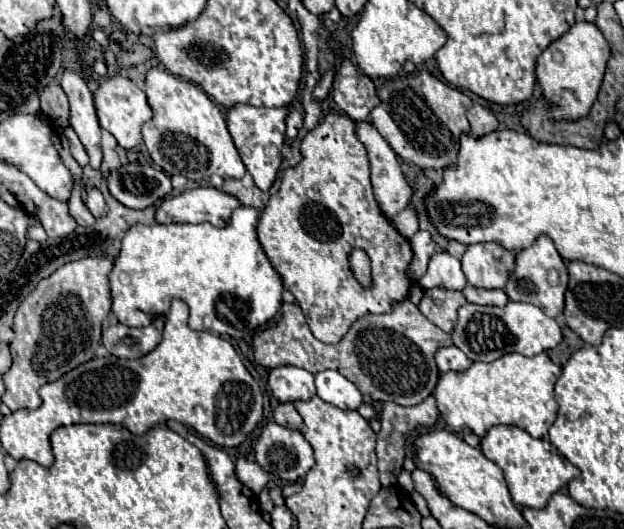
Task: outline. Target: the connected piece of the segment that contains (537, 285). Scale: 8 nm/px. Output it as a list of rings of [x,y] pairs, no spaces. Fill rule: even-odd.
[[[539,236],[537,242],[531,248],[525,248],[515,258],[515,270],[509,276],[509,282],[505,286],[505,292],[509,300],[515,302],[529,302],[539,306],[547,316],[559,318],[563,314],[565,306],[565,290],[567,290],[567,266],[563,258],[559,256],[555,244],[547,236]]]

